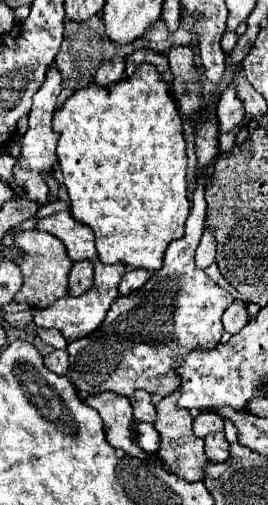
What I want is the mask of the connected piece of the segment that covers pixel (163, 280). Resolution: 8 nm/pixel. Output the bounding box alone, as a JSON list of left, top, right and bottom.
[68,163,234,397]

